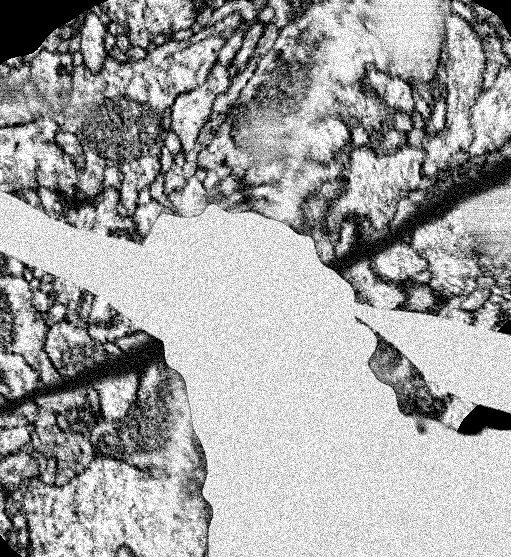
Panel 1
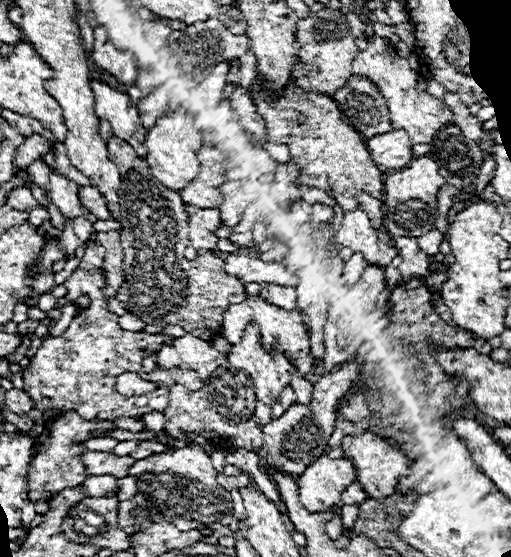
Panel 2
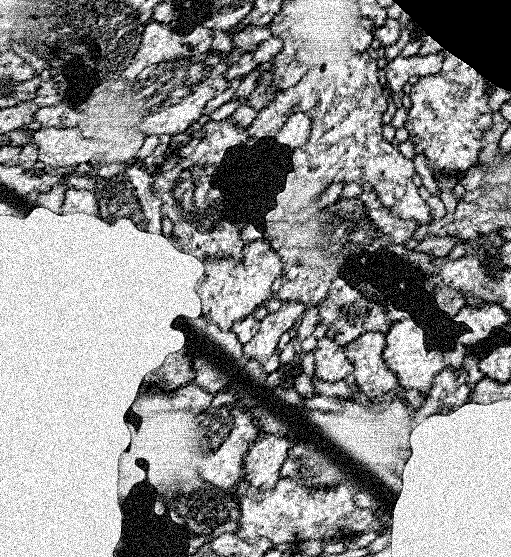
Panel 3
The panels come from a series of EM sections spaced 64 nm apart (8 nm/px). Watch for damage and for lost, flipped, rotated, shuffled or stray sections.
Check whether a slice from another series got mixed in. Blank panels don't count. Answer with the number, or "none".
none

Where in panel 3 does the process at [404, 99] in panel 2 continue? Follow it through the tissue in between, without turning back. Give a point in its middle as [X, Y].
[287, 512]

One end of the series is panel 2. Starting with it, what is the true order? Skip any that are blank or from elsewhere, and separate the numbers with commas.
2, 3, 1

